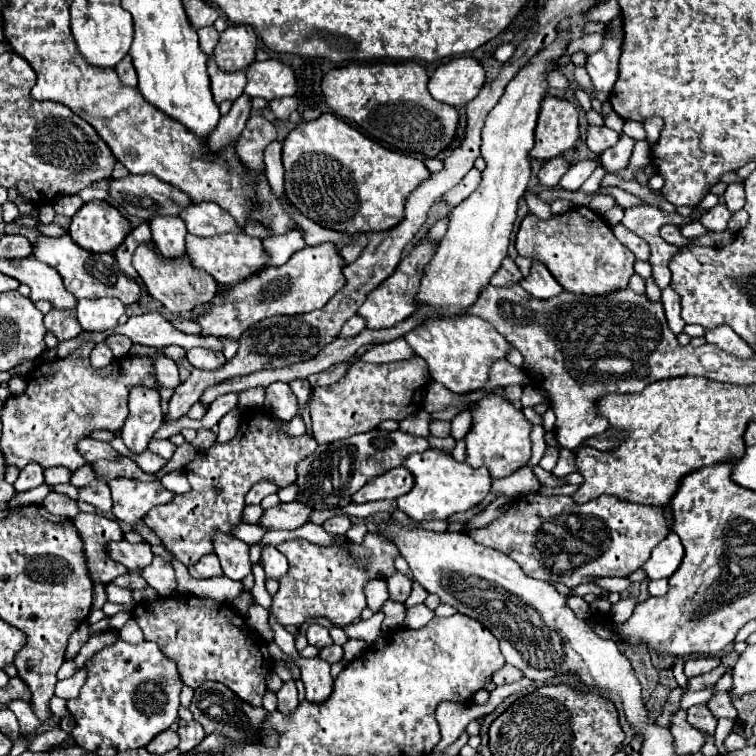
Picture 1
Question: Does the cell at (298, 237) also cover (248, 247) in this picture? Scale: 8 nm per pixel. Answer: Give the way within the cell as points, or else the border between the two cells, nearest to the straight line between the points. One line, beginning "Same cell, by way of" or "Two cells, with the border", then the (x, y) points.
Two cells, with the border (262, 239), (263, 247), (265, 248), (266, 254), (268, 255), (267, 264), (265, 265), (265, 267)

